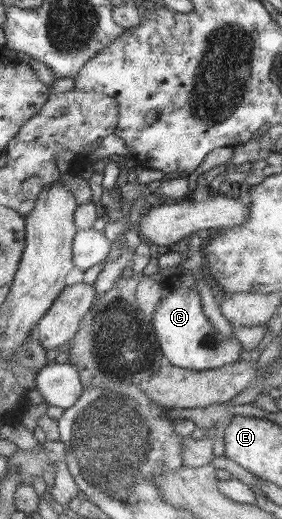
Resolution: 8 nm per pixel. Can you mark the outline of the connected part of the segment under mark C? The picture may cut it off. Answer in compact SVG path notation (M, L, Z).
M178 288L168 296L163 296L151 312L149 320L164 361L172 366L191 371L218 368L236 362L242 351L235 338L228 339L220 335L204 317L199 296L193 288Z

